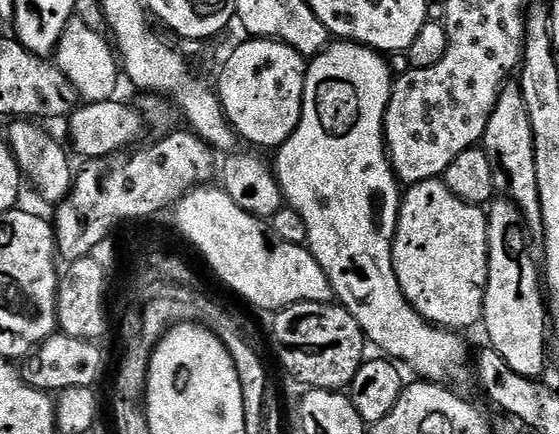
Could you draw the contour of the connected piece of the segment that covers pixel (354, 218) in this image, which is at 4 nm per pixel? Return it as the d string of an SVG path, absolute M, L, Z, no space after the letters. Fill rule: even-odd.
M345 40L335 41L333 44L327 46L322 53L313 55L309 59L306 72L306 95L302 101L302 119L296 128L296 132L286 141L284 153L286 153L287 160L294 165L295 172L306 181L307 188L322 201L322 206L326 209L326 218L330 221L330 226L334 229L335 236L338 237L338 255L335 256L334 263L329 263L328 266L330 286L334 290L334 298L341 305L345 306L348 312L352 312L352 316L358 321L362 331L366 333L367 339L373 345L375 342L383 350L379 351L387 359L397 360L399 363L407 362L418 373L415 375L419 379L443 384L458 384L454 382L462 382L469 374L470 377L472 374L472 354L470 358L470 350L466 347L465 340L462 339L465 337L461 333L435 326L428 319L421 318L412 308L410 301L404 296L404 292L396 280L396 272L394 271L394 237L398 231L398 216L402 213L402 199L404 194L401 189L398 191L400 179L394 169L394 163L388 153L386 142L386 109L390 107L392 77L390 78L389 64L382 58L385 57L377 50L373 50L368 46L362 46L359 42L348 42Z

